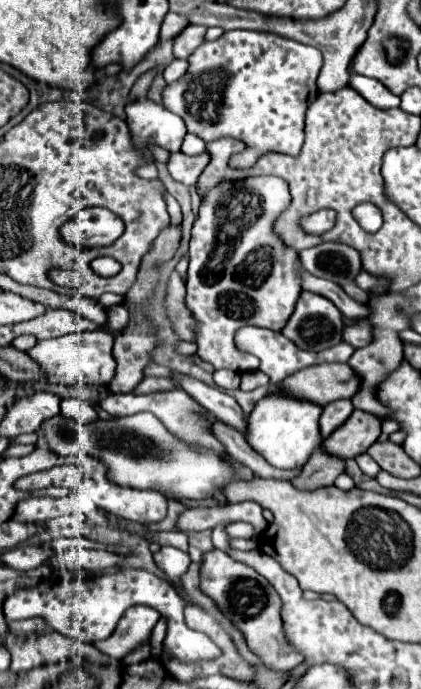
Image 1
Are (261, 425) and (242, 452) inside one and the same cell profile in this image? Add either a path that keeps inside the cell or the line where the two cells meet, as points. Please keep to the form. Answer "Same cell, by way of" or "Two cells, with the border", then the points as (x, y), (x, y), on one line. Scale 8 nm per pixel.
Two cells, with the border (247, 435), (250, 446), (258, 454), (261, 454), (266, 459), (266, 462), (274, 466), (274, 468), (286, 470), (301, 469)

